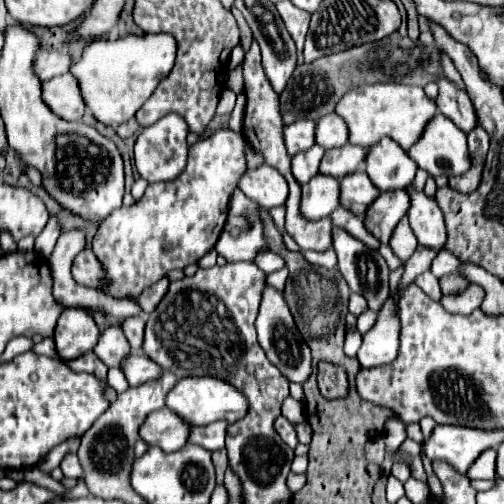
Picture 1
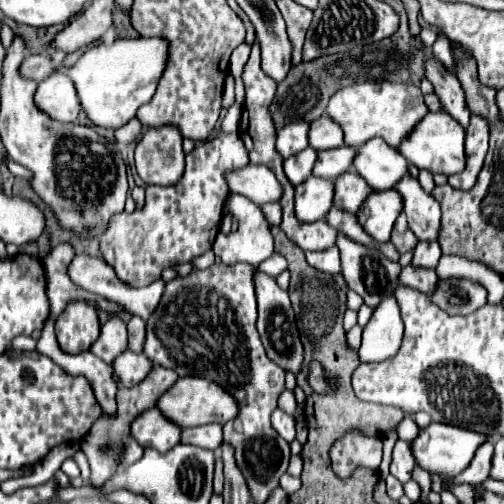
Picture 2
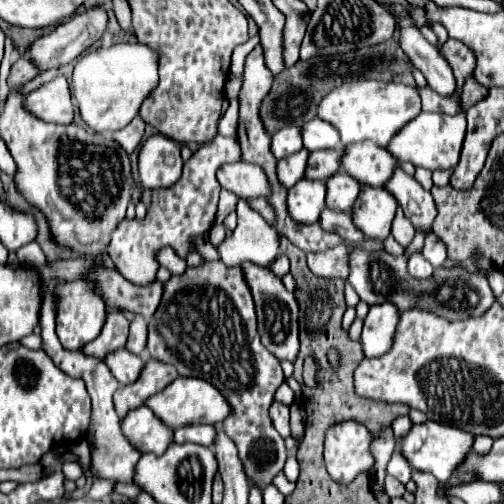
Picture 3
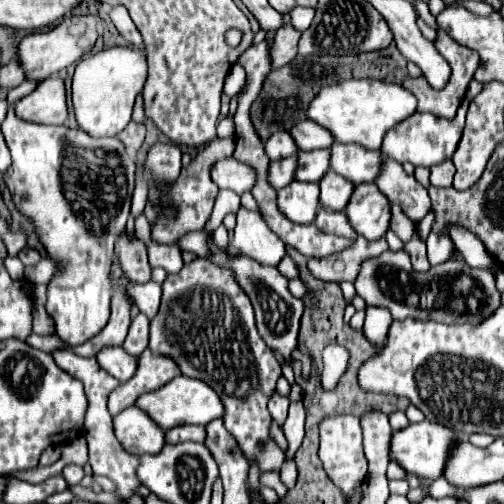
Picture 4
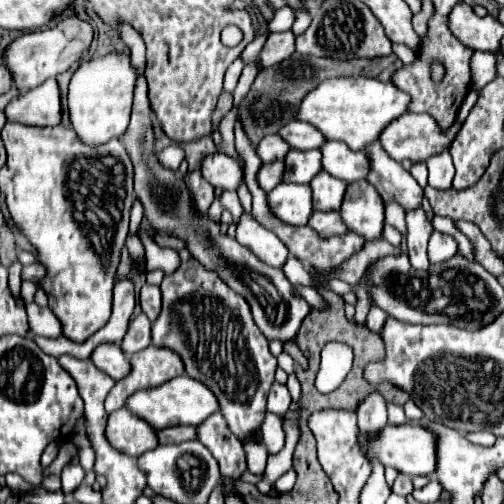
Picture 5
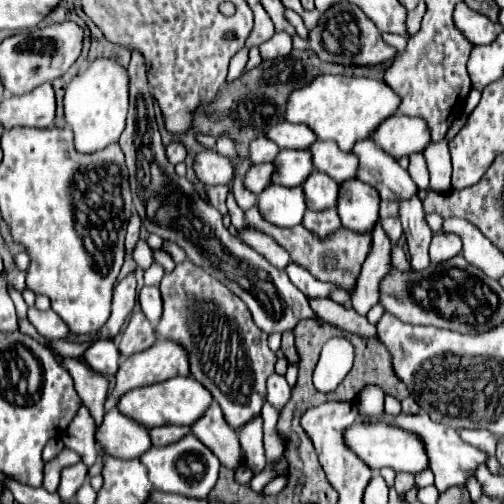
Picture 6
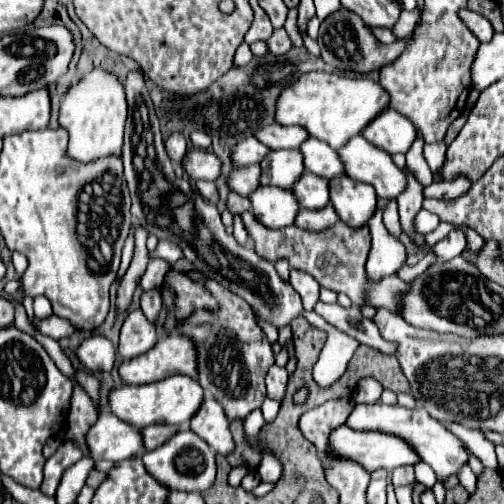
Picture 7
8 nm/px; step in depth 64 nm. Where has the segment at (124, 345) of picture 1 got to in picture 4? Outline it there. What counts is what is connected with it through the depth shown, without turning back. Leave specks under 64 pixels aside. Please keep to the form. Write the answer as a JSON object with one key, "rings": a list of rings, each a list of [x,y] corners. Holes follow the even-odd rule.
{"rings":[[[114,290],[112,294],[112,314],[108,324],[102,328],[102,332],[98,336],[94,336],[92,340],[84,342],[82,346],[76,348],[68,348],[74,350],[78,356],[96,356],[100,352],[100,348],[108,348],[108,346],[122,346],[126,334],[130,328],[130,302],[124,294],[124,290]]]}

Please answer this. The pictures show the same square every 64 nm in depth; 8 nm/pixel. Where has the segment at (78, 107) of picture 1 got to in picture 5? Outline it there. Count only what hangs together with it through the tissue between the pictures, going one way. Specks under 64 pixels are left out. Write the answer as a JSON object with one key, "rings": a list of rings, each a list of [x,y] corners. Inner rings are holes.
{"rings":[[[56,78],[14,98],[6,106],[6,118],[28,126],[58,126],[62,120],[62,104]]]}

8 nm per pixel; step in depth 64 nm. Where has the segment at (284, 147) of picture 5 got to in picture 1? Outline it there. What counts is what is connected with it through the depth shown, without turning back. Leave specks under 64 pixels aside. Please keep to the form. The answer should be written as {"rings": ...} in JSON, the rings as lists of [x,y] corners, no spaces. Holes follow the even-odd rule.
{"rings":[[[298,120],[294,124],[288,124],[284,130],[284,140],[286,140],[286,148],[290,156],[312,148],[316,144],[316,122]]]}

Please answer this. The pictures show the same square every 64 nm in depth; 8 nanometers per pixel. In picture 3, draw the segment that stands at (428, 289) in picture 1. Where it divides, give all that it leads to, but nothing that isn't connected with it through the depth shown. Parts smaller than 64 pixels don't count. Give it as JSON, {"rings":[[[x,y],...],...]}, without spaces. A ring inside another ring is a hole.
{"rings":[[[416,252],[410,260],[408,260],[408,274],[416,280],[428,280],[428,276],[432,276],[434,268],[422,258],[420,252]]]}

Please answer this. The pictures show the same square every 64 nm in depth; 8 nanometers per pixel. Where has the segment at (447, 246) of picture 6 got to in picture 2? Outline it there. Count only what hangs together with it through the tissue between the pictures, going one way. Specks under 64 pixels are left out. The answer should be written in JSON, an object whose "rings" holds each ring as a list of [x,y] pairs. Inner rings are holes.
{"rings":[[[418,242],[414,256],[412,256],[412,266],[420,268],[434,268],[442,256],[440,244],[438,242]]]}

